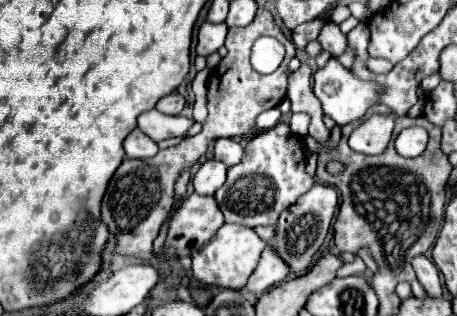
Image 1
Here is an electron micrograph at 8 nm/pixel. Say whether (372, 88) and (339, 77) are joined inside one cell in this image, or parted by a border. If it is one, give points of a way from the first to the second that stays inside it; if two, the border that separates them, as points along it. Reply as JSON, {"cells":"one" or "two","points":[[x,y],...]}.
{"cells":"one","points":[[356,84]]}

